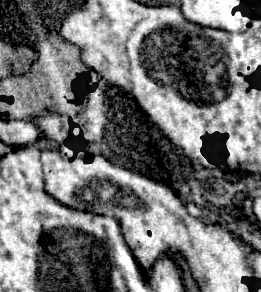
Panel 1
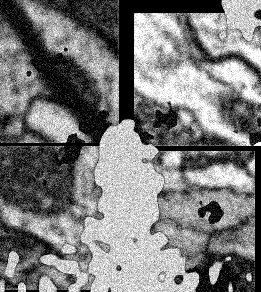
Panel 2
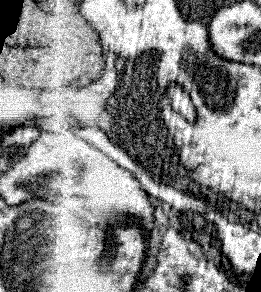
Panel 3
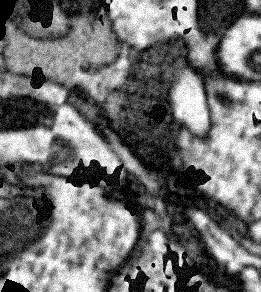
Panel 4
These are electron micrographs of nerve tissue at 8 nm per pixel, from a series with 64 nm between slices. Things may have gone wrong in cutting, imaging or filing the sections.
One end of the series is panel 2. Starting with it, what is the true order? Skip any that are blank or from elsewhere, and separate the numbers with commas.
2, 1, 3, 4

